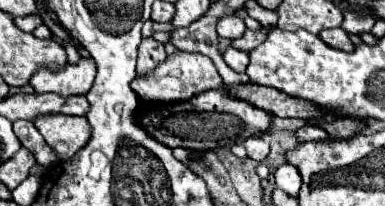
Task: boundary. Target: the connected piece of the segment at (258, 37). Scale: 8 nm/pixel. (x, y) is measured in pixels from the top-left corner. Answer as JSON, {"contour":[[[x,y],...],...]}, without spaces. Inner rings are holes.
{"contour":[[[265,27],[257,29],[257,31],[247,29],[247,31],[245,31],[245,35],[243,35],[243,37],[239,37],[239,39],[235,39],[231,45],[233,45],[233,47],[237,47],[237,49],[241,49],[241,51],[251,51],[253,47],[257,47],[257,45],[261,45],[261,43],[265,41],[267,33],[269,33],[269,29],[265,29]]]}

